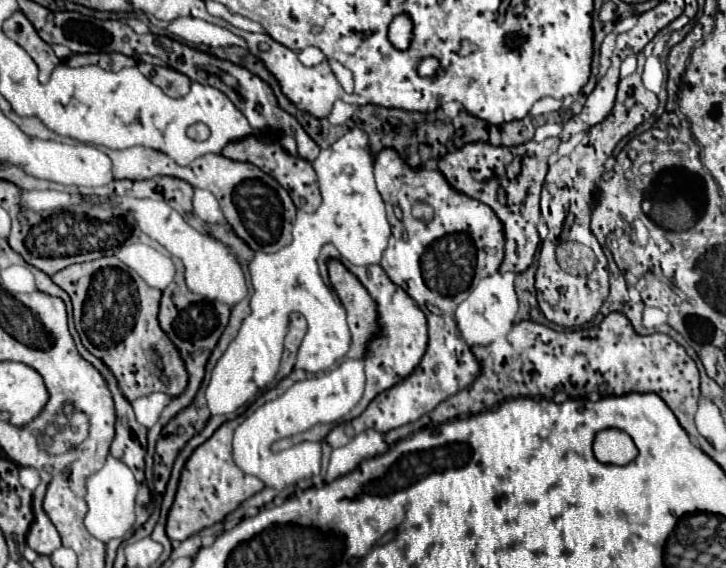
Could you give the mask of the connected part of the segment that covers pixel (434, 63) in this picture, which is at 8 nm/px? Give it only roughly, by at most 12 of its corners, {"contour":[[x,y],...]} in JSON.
{"contour":[[422,58],[420,76],[434,76],[440,62],[436,58]]}

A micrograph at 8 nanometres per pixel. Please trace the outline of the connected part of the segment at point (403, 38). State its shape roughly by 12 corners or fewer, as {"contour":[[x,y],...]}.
{"contour":[[399,14],[389,25],[388,39],[396,49],[408,49],[413,24]]}

